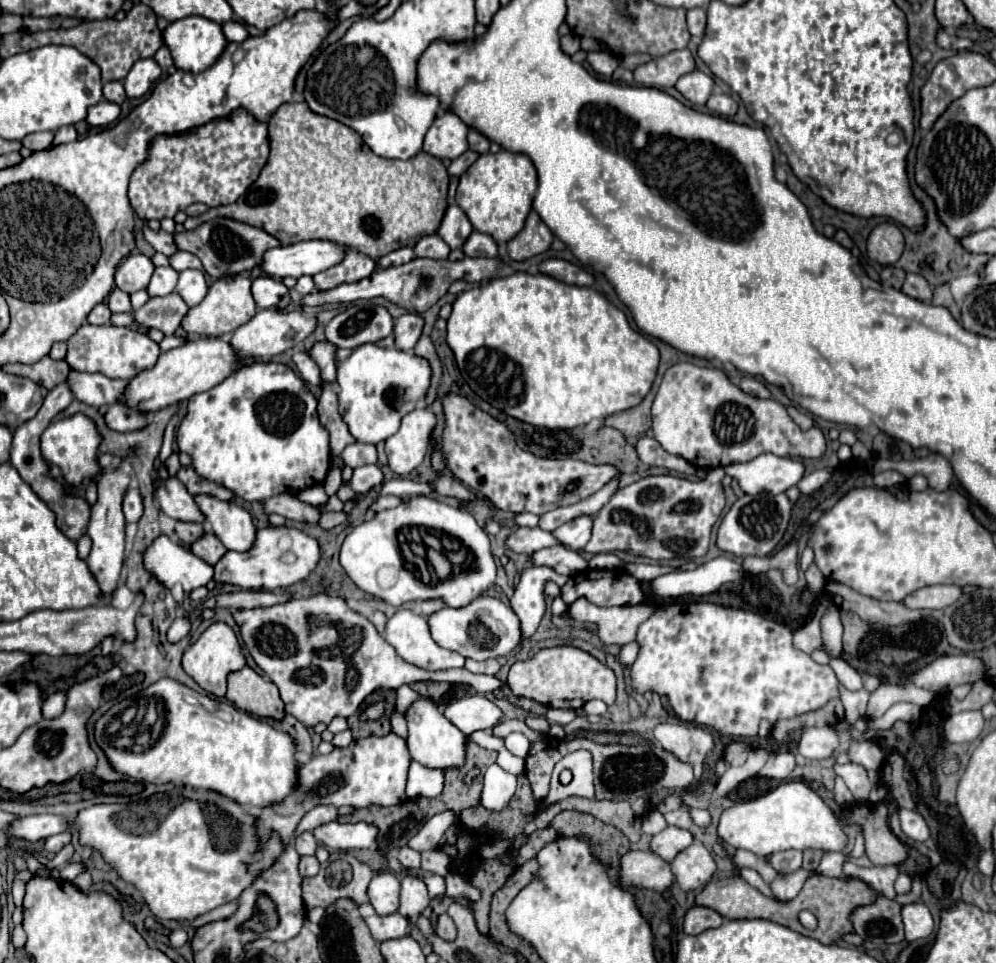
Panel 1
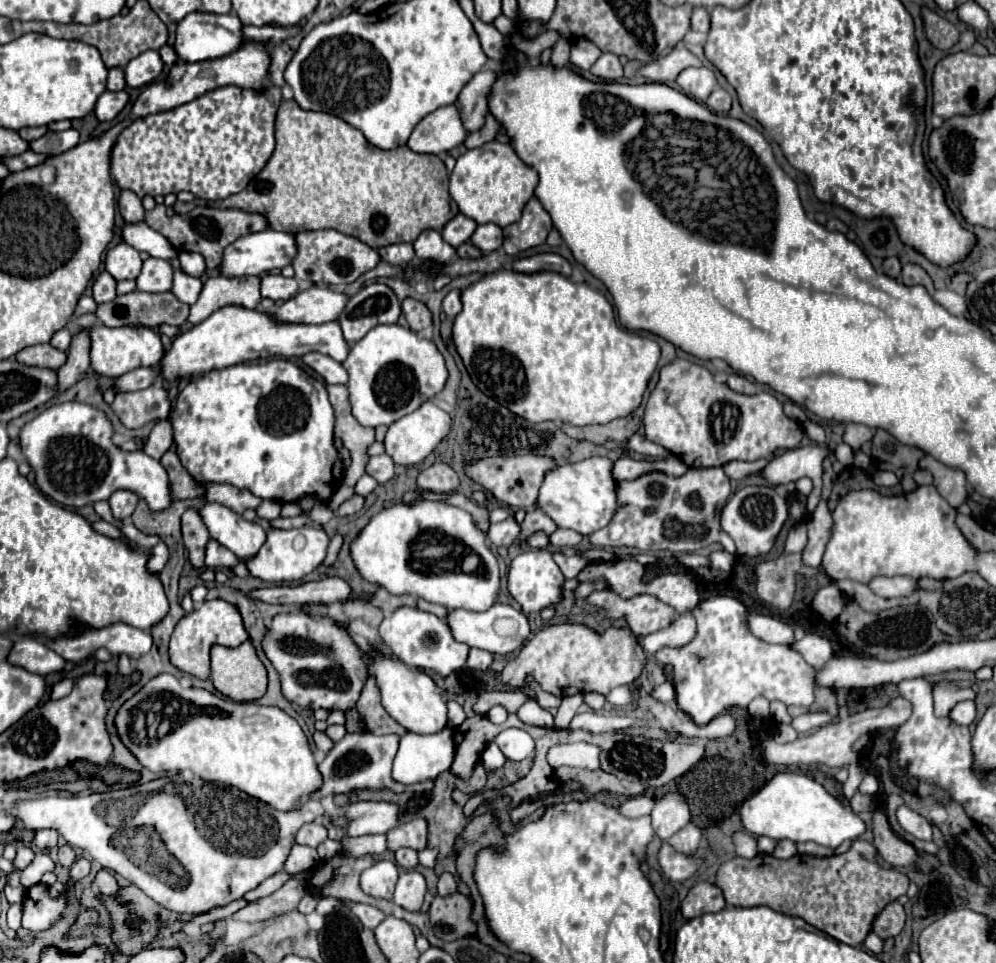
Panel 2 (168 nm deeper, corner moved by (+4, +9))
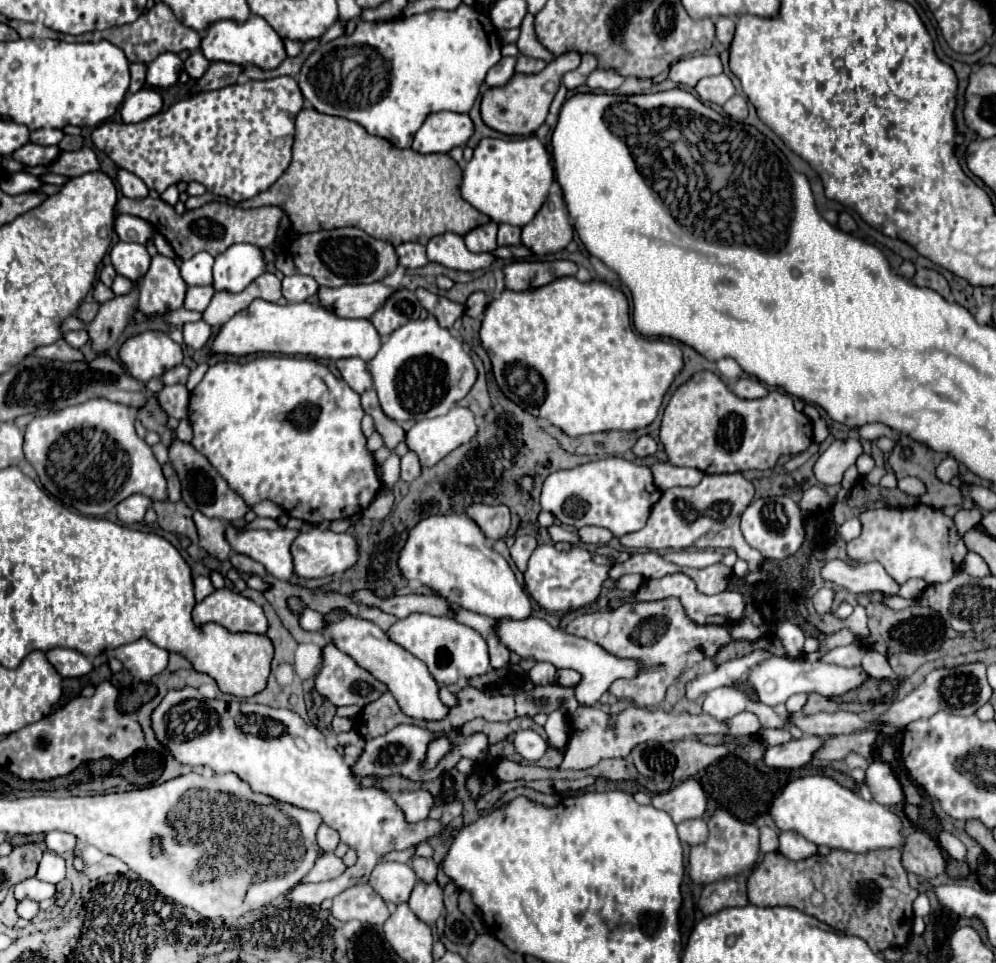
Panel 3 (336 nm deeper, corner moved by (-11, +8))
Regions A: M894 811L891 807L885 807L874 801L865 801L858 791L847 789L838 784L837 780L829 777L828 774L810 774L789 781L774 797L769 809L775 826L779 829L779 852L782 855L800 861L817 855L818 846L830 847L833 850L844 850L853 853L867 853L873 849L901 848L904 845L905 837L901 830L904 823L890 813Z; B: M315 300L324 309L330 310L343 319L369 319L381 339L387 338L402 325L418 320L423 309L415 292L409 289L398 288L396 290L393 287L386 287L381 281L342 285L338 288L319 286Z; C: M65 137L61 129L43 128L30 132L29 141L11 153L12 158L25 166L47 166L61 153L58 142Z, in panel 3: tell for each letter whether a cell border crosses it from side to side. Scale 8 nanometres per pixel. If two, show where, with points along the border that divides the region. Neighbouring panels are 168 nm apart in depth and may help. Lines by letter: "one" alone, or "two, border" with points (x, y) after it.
A: two, border (779, 832), (798, 832), (817, 846)
B: two, border (395, 289), (382, 304), (369, 318)
C: two, border (29, 140), (42, 145), (56, 145)

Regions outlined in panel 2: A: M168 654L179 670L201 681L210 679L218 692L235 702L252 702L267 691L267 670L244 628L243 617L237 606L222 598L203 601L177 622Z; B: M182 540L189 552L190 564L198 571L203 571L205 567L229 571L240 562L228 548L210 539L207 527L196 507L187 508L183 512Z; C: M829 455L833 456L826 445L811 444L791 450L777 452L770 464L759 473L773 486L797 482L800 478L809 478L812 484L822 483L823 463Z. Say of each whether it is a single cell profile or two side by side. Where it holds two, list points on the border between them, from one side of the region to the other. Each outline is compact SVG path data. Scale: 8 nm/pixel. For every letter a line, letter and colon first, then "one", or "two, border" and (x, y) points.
A: two, border (248, 639), (245, 639), (235, 647), (215, 643), (209, 649), (210, 678)
B: two, border (210, 539), (205, 547), (204, 563), (206, 566)
C: one

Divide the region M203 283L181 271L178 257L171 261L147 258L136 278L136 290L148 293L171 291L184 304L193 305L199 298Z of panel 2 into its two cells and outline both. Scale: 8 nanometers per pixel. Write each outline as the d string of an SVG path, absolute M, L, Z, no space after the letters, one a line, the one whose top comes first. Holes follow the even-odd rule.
M147 258L136 278L136 290L148 293L168 292L172 288L174 270L170 261L161 258Z
M178 257L170 261L174 270L171 292L178 300L184 304L193 305L199 298L199 293L203 289L203 283L199 278L194 278L181 271Z

